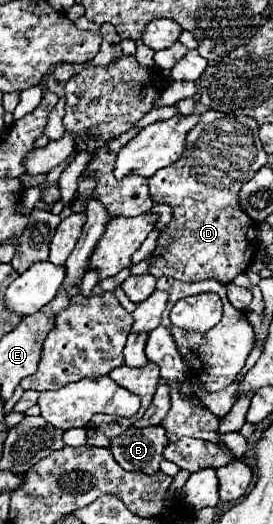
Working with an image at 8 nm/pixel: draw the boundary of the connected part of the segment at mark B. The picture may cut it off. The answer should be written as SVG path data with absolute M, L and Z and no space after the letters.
M130 427L124 435L112 439L110 451L122 469L154 475L160 469L162 451L166 445L168 437L164 427Z

